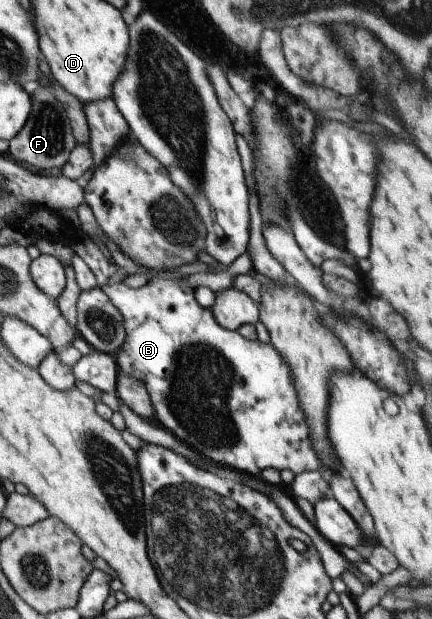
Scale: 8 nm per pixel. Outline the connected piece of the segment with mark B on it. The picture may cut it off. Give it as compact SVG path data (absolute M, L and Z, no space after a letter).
M156 277L141 288L129 288L121 281L117 284L101 286L101 289L110 297L110 302L118 308L122 313L122 318L124 318L125 340L115 357L118 370L122 374L128 374L128 376L136 378L138 382L142 382L146 386L155 410L156 422L160 426L170 431L176 438L179 438L186 446L192 448L195 453L203 456L208 462L214 463L218 467L229 467L256 479L260 478L261 471L266 469L274 469L278 470L278 472L290 470L295 475L308 471L321 473L326 471L326 468L320 462L320 458L318 458L318 454L316 454L316 450L312 448L310 430L308 430L308 424L304 420L304 412L302 412L302 406L300 406L300 400L298 400L298 392L294 388L292 370L282 360L282 356L272 346L272 342L262 344L262 341L258 339L244 338L238 330L232 331L222 328L216 322L211 308L202 307L196 301L194 296L198 287L192 287L186 282L178 282L172 280L172 278Z

